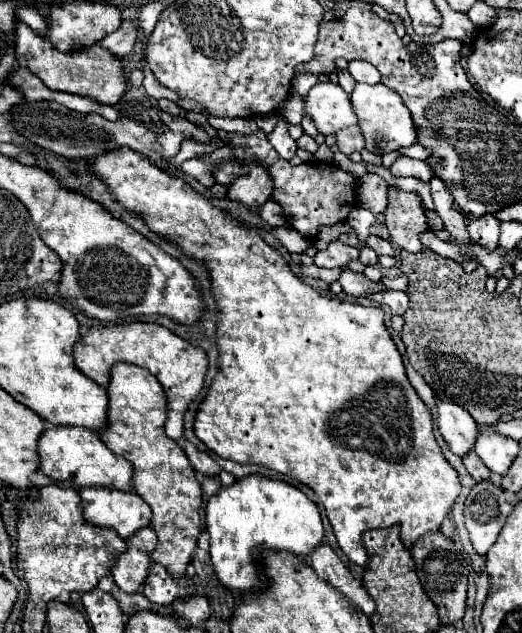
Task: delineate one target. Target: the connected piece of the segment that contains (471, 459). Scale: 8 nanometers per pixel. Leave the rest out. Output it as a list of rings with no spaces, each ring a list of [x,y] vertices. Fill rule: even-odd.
[[[470,450],[466,456],[462,456],[462,460],[464,460],[464,466],[466,466],[468,474],[470,474],[476,482],[480,482],[480,480],[488,480],[490,470],[486,468],[486,464],[478,458],[478,454],[476,454],[474,450]]]

